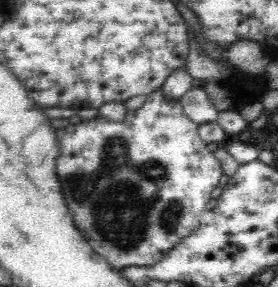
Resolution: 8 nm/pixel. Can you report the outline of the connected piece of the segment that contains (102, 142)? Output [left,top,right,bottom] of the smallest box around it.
[57,69,224,270]

